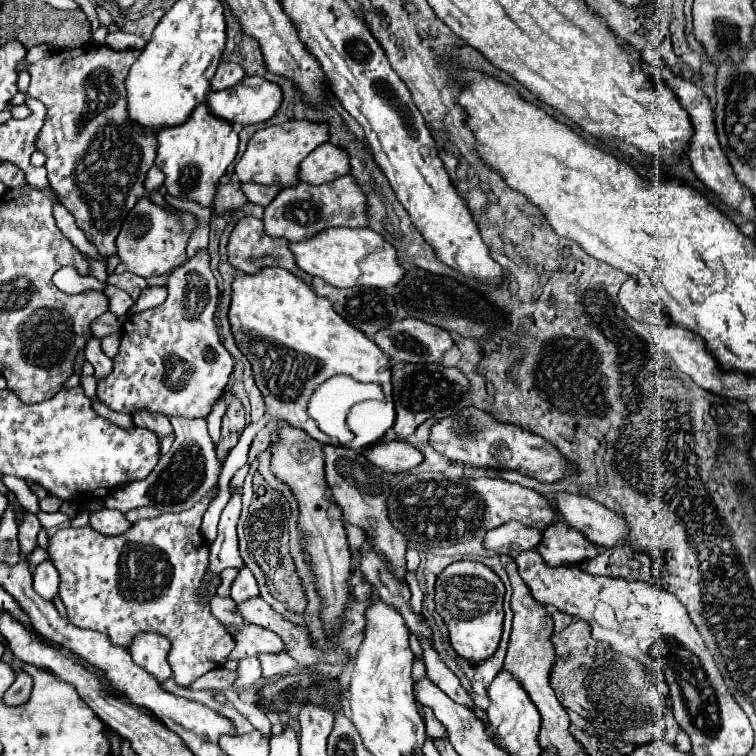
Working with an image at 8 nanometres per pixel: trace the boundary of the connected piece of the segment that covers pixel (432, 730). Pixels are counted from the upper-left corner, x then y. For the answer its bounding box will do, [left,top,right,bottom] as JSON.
[422,708,446,738]

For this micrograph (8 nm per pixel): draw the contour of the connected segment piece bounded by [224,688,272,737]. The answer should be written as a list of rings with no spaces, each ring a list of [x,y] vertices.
[[[233,688],[224,690],[224,694],[256,730],[261,732],[264,736],[272,736],[271,723],[262,710],[260,710],[255,704],[249,704],[241,701]]]

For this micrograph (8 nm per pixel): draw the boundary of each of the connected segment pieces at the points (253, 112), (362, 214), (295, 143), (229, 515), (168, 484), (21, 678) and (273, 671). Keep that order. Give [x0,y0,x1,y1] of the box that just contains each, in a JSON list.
[[206,76,282,128],[262,176,366,242],[236,120,328,186],[210,494,244,574],[104,416,220,514],[4,672,32,706],[258,654,296,678]]

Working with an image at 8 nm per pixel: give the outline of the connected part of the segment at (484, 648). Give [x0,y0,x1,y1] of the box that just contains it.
[436,562,504,662]

